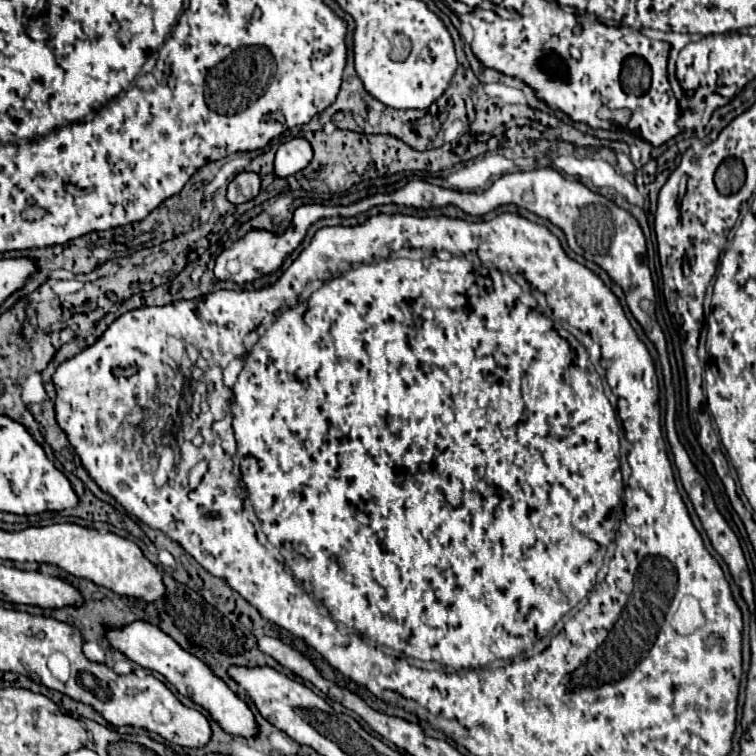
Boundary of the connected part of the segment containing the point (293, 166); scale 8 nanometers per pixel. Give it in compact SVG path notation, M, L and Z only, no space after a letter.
M293 138L289 142L283 142L277 148L275 160L273 160L273 172L279 178L291 176L299 170L303 170L313 158L311 144L305 138Z

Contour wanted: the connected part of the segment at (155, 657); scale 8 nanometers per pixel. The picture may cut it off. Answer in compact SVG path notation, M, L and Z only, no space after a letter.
M135 620L123 628L111 626L111 628L105 628L105 638L109 640L109 644L115 650L123 652L129 660L137 662L139 666L143 666L147 670L159 672L183 696L191 698L193 702L197 702L205 710L209 710L209 714L221 724L221 728L225 732L235 734L235 736L245 736L245 738L257 734L257 724L253 720L249 706L243 700L239 700L237 694L231 692L229 686L221 678L217 678L207 664L203 664L201 660L195 660L195 656L191 656L189 652L183 652L183 648L179 648L179 644L175 644L175 640L171 640L171 636L167 636L155 624L145 622L145 620Z

